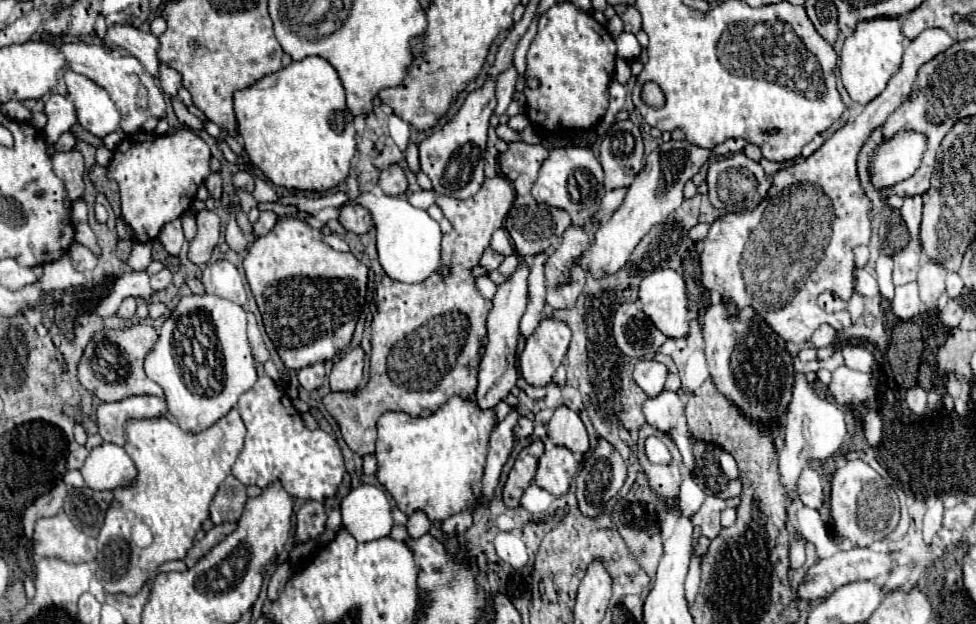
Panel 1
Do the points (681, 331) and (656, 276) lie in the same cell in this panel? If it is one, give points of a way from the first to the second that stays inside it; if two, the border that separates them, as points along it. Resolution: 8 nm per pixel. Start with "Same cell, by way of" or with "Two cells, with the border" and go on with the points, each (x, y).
Same cell, by way of (674, 301)

